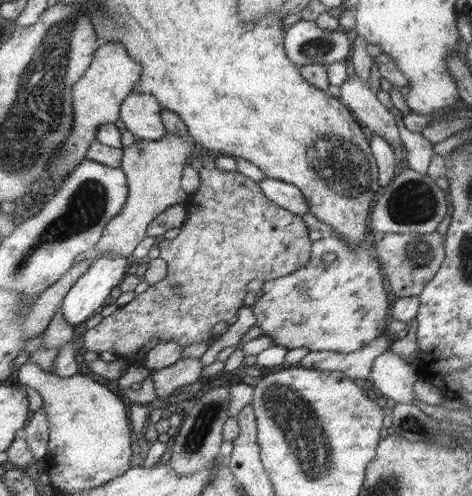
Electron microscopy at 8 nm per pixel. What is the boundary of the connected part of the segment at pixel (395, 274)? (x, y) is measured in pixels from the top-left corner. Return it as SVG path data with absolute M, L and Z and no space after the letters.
M437 232L427 235L388 233L380 242L374 244L373 249L380 260L386 286L394 299L421 294L446 260L446 238Z

